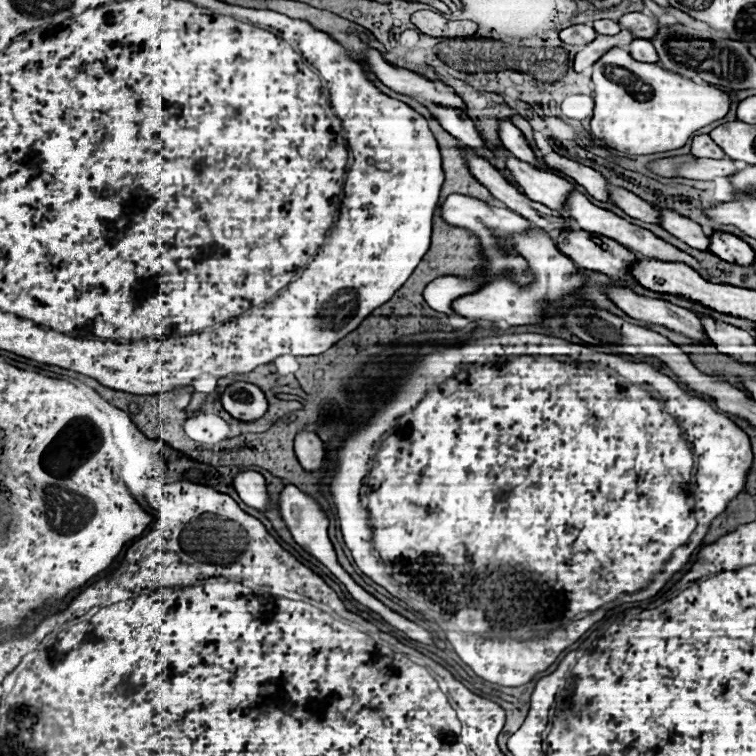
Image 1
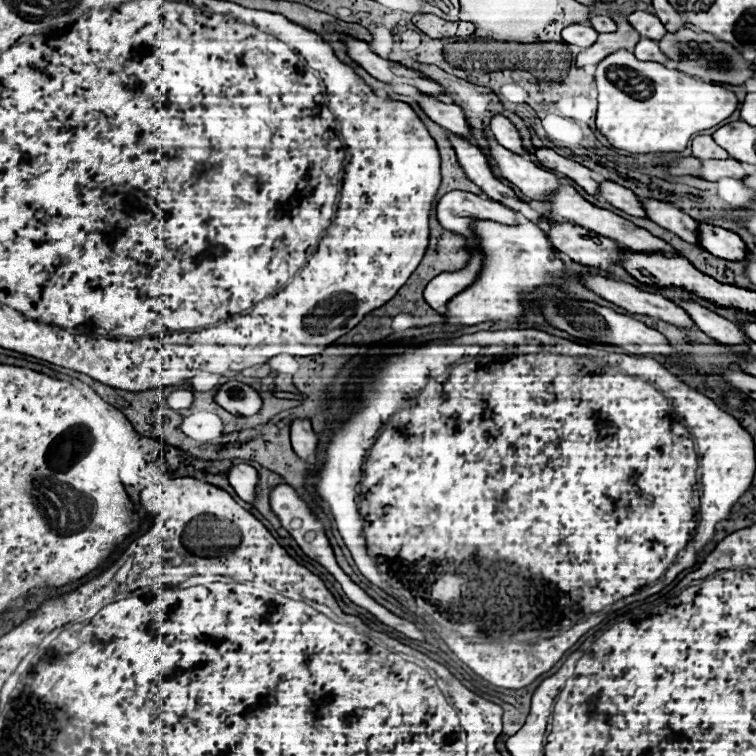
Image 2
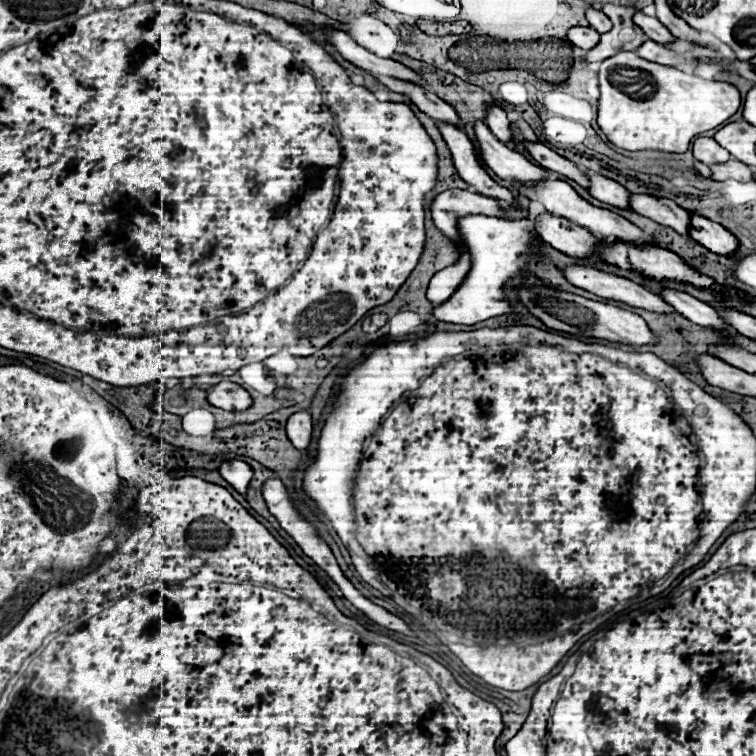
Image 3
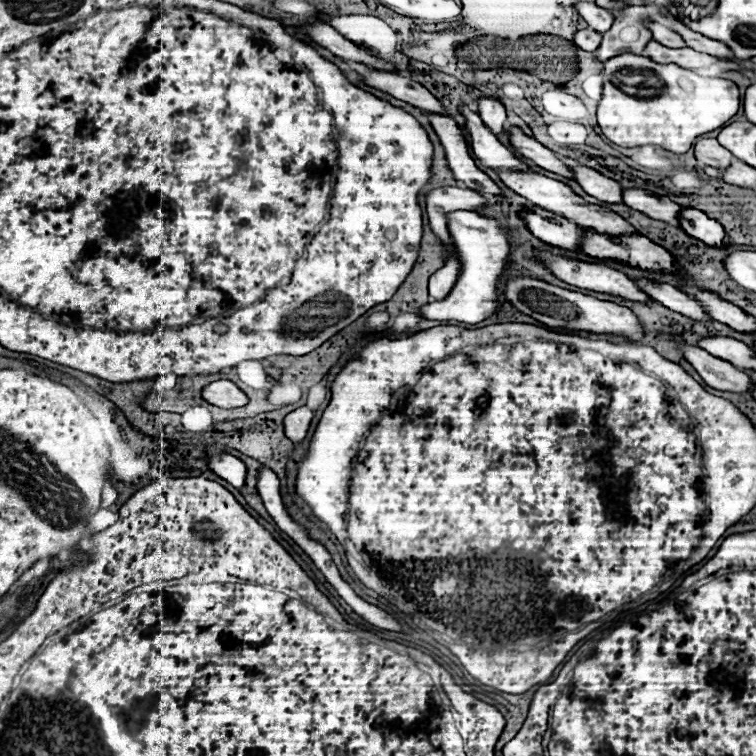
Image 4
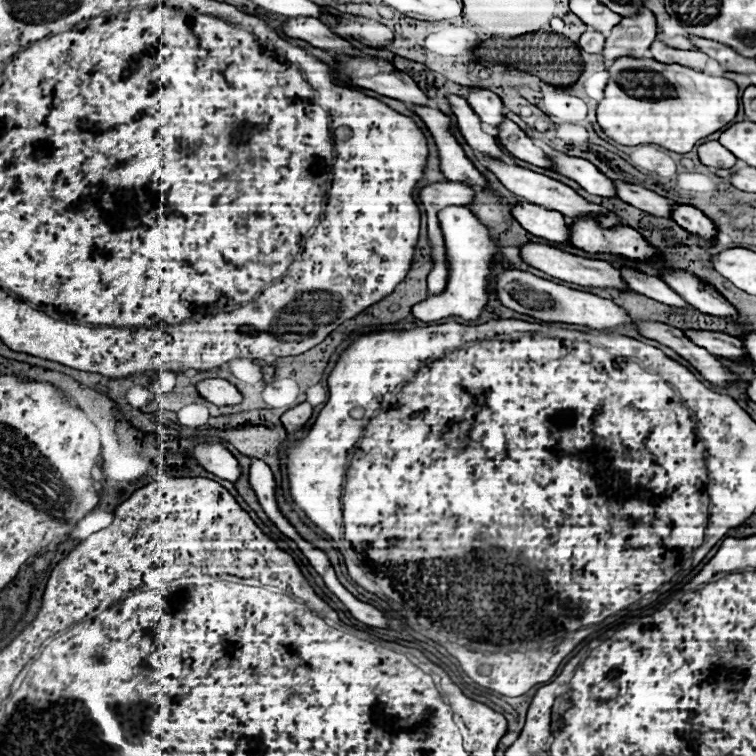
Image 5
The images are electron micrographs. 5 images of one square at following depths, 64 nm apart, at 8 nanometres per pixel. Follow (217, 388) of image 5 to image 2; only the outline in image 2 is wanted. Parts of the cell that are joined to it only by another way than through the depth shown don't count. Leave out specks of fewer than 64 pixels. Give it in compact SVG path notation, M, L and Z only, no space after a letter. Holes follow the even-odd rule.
M236 380L222 384L214 396L214 402L234 416L254 416L262 408L260 394L252 386Z

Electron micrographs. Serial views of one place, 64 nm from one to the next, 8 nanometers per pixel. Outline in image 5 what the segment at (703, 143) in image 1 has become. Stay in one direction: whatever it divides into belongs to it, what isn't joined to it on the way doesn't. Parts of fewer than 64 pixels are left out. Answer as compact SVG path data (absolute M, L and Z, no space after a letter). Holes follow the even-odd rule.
M718 140L712 142L704 142L698 146L698 156L700 162L704 166L714 166L714 168L732 168L736 164L736 156L732 152L728 152L726 148L722 148L722 144L718 144Z

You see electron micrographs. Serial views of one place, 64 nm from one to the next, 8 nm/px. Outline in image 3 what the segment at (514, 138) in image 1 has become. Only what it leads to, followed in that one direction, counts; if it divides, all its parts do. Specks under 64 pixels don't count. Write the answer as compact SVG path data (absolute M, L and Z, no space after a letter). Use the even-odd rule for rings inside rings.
M492 106L492 108L488 110L486 126L488 126L488 128L492 130L492 134L494 134L500 142L504 142L508 148L514 148L514 146L516 146L516 142L512 142L514 138L512 138L512 128L510 128L510 122L508 122L506 112L504 112L502 108Z

